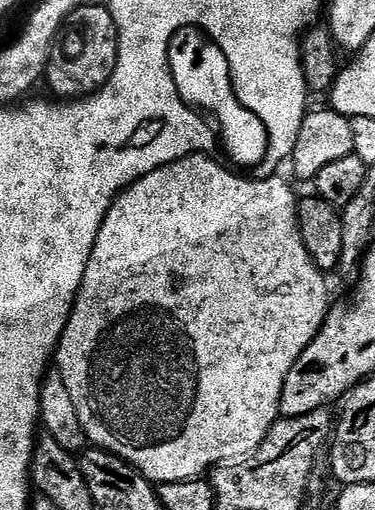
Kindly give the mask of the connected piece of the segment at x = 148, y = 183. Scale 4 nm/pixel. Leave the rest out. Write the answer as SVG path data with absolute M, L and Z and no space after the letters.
M192 154L184 156L181 160L174 160L172 164L155 168L149 174L142 176L140 180L133 181L128 188L124 188L115 197L106 218L103 220L103 225L99 227L95 244L91 248L91 257L88 258L87 265L85 266L85 274L79 287L79 293L75 296L75 303L72 304L71 312L67 316L67 325L61 334L59 343L55 345L53 353L54 367L55 364L59 367L57 369L58 378L65 386L65 390L69 392L69 399L73 402L73 410L77 412L77 422L81 424L81 430L83 431L86 443L100 448L109 454L113 454L117 458L121 458L127 464L131 464L145 479L150 480L156 486L165 483L194 481L196 478L204 475L202 472L206 468L211 470L216 466L226 465L228 462L238 462L259 449L269 434L269 430L276 420L280 419L279 399L281 398L281 390L283 389L285 378L293 366L293 362L297 362L297 358L307 349L309 342L313 340L320 328L322 328L323 321L326 320L329 311L327 284L323 281L326 280L324 273L315 267L299 238L297 196L291 193L290 186L285 181L279 180L280 178L248 178L246 175L236 174L230 167L224 166L222 168L217 161L210 160L207 156L210 155Z

